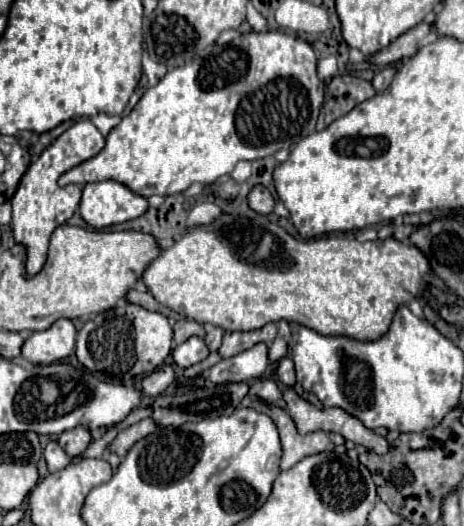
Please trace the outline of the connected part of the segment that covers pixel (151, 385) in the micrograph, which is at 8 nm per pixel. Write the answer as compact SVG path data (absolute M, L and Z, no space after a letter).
M170 364L154 370L152 374L146 376L146 380L142 382L142 392L148 396L160 396L172 382L174 382L174 370Z

